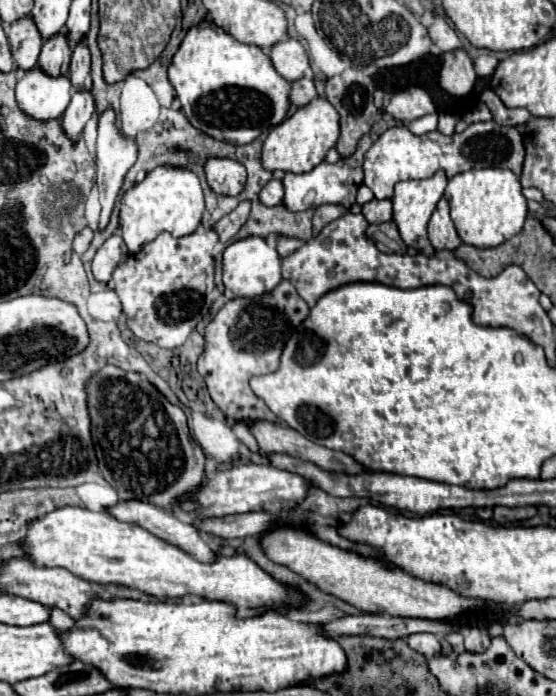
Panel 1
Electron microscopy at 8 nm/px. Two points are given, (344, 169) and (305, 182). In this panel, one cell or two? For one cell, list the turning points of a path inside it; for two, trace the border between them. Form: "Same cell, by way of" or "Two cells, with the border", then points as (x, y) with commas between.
Same cell, by way of (312, 179)

